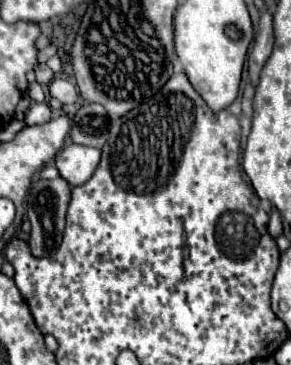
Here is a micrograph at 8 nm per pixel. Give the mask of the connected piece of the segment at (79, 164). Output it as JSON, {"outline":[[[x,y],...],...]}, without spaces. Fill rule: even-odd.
{"outline":[[[69,144],[55,156],[55,164],[59,168],[59,174],[65,180],[69,180],[71,186],[81,186],[95,172],[99,158],[101,158],[101,150],[93,146]]]}

